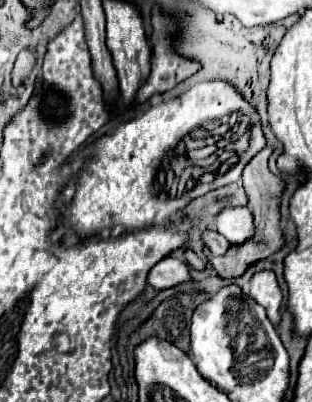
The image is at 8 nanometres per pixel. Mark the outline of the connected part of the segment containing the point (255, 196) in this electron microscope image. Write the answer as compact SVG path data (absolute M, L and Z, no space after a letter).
M263 148L243 170L243 188L247 192L247 200L249 200L249 206L251 206L251 212L253 212L253 224L255 224L253 236L249 236L241 244L231 244L231 248L223 256L211 256L213 268L223 278L241 276L251 262L271 256L283 244L281 230L279 230L279 194L281 194L283 182L281 182L281 178L277 178L269 172L269 168L267 168L269 154L271 154L271 148Z

